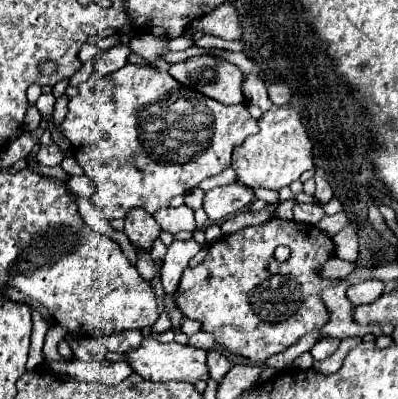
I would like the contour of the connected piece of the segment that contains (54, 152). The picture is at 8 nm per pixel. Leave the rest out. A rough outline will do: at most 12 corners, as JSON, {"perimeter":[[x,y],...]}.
{"perimeter":[[57,145],[41,147],[37,161],[47,167],[57,167],[63,153]]}

